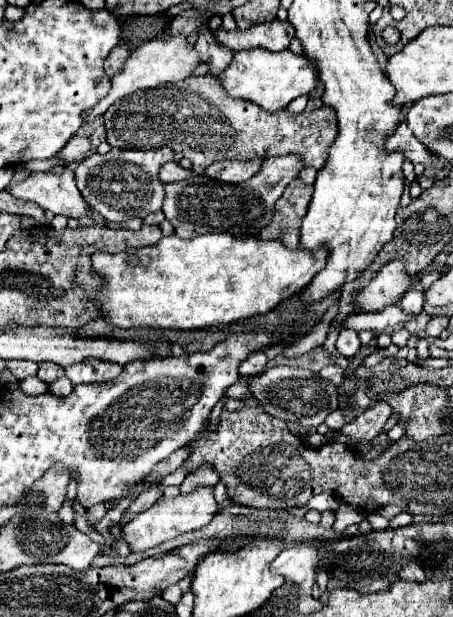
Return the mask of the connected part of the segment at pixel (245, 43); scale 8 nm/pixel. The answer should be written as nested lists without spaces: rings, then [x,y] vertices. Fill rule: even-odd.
[[[273,20],[273,22],[265,22],[265,24],[257,24],[253,28],[247,30],[217,30],[215,32],[215,42],[219,42],[221,46],[239,52],[239,50],[251,50],[251,48],[265,48],[265,50],[285,50],[289,48],[291,38],[295,36],[295,30],[289,22],[281,22],[281,20]]]

